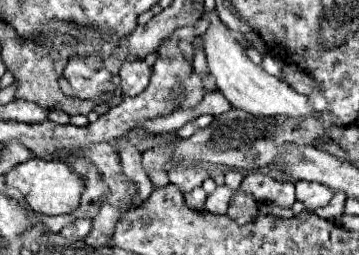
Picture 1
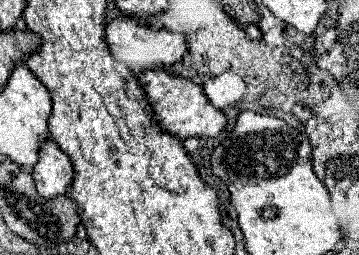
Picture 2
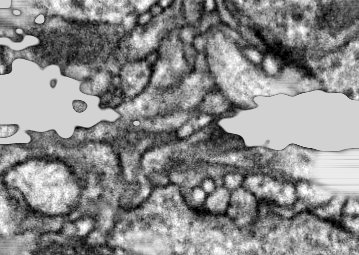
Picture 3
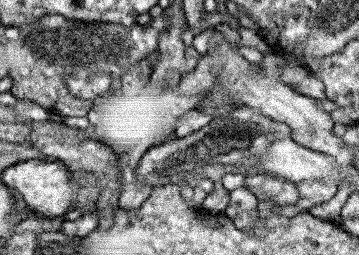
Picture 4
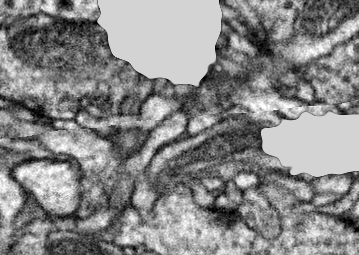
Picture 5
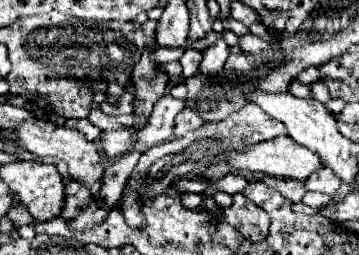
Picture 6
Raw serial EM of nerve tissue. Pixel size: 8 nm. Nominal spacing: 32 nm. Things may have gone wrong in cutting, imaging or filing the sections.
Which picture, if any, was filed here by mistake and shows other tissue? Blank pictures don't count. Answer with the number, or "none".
2

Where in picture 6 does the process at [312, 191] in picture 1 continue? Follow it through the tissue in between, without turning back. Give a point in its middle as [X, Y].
[325, 181]

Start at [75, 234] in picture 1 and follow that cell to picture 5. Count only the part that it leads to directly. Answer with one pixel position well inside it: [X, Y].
[100, 221]

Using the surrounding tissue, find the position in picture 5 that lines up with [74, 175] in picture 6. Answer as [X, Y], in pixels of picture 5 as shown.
[87, 173]

